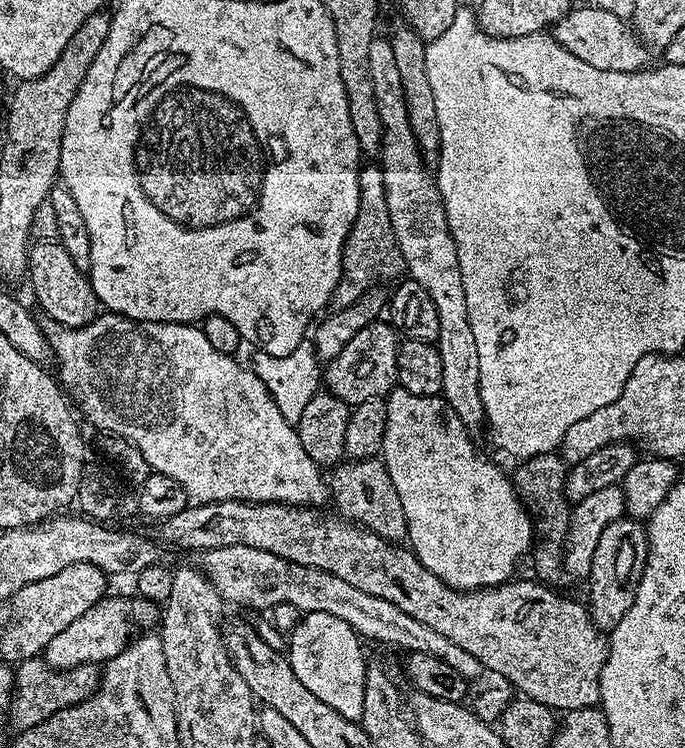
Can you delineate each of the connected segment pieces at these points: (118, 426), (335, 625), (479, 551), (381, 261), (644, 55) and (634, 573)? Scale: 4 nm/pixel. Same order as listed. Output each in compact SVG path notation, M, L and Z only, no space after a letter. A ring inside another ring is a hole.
M101 314L81 328L67 328L49 319L43 321L42 327L44 337L48 339L51 359L53 361L56 359L56 364L60 367L58 379L82 416L82 411L84 411L83 419L85 421L88 419L94 427L101 428L104 434L121 436L122 439L130 441L142 454L142 458L146 458L151 471L166 474L166 478L174 478L184 487L186 494L193 501L201 504L213 504L223 500L245 500L251 504L323 505L323 500L326 500L330 492L325 473L320 465L315 464L310 458L310 454L306 454L306 446L302 446L302 438L298 438L296 425L282 418L282 410L278 410L278 402L274 402L270 390L266 390L262 378L258 378L251 367L243 368L236 361L235 355L227 356L214 350L214 346L210 346L203 327L196 324L163 324L162 322L131 320L115 314Z
M310 613L292 629L286 644L286 655L294 674L298 674L302 686L322 698L326 706L334 706L338 714L347 720L362 718L362 694L368 664L364 660L361 637L341 618L331 614Z
M399 386L392 389L384 400L386 406L386 434L384 435L384 451L382 459L386 470L390 474L390 482L394 482L394 490L398 490L398 502L402 502L402 514L406 514L408 534L407 543L412 553L430 570L430 574L438 574L446 586L456 588L459 592L475 592L477 588L492 588L496 584L506 584L517 575L516 563L529 555L534 543L532 530L533 519L528 515L528 509L516 495L516 488L511 482L509 473L503 472L492 460L487 460L476 449L476 444L471 440L470 429L454 414L454 410L440 396L415 396Z
M368 162L361 167L358 186L358 218L344 243L340 281L338 286L334 286L330 301L331 311L334 312L340 312L346 306L358 302L358 298L362 298L366 290L381 283L380 276L384 280L396 282L406 272L402 250L398 250L398 242L394 238L394 226L390 226L390 209L386 206L386 181L382 178L379 163Z
M595 6L589 8L573 7L559 22L555 29L556 40L574 58L582 58L582 62L590 62L594 70L614 70L615 72L638 72L649 67L649 49L643 40L637 38L629 25L620 20L610 10L602 10Z
M621 518L610 522L610 526L602 530L598 546L594 546L594 558L590 562L590 574L586 581L586 607L601 632L611 633L612 628L622 622L626 610L634 606L634 594L638 590L638 582L642 582L647 557L648 530L641 521Z

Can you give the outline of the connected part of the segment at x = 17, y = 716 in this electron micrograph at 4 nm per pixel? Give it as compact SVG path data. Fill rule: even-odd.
M42 658L19 661L18 667L14 672L14 695L10 709L11 723L13 725L16 723L18 726L17 729L20 730L33 728L41 724L46 718L58 714L58 710L66 710L70 706L81 704L83 700L88 700L95 694L96 689L100 686L101 675L101 669L94 664L83 664L77 668L57 670L48 667L48 663Z

